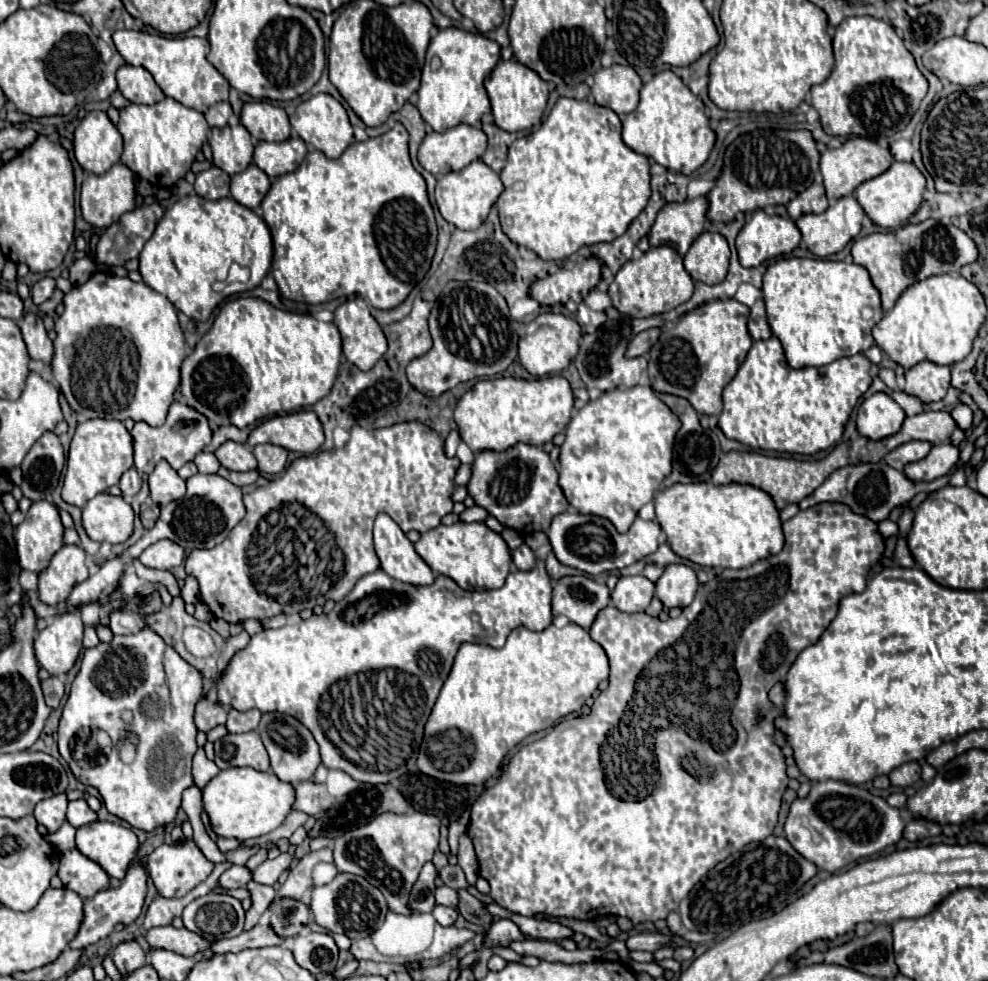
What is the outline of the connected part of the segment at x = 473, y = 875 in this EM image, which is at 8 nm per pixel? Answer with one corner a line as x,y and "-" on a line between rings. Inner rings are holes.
466,834
460,836
460,850
458,850
458,866
464,870
466,874
466,882
470,886
476,884
478,880
478,862
476,862
476,854
472,848
472,842

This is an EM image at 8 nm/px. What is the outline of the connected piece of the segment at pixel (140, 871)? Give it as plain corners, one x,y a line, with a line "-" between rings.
132,864
128,868
120,888
110,888
106,892
98,892
94,898
84,900
84,918
82,918
76,938
70,942
70,948
86,948
90,944
96,944
98,940
106,938
118,922
132,924
142,912
142,904
146,898
146,878
148,876
146,876
144,868
140,864

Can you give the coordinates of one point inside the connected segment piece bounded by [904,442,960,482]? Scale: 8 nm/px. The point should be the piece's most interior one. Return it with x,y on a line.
941,458

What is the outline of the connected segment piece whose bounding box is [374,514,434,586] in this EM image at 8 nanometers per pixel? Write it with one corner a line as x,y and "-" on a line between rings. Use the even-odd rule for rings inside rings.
388,514
376,516
374,548
380,558
380,566
388,576
414,586
434,582
430,566
416,554
412,542

